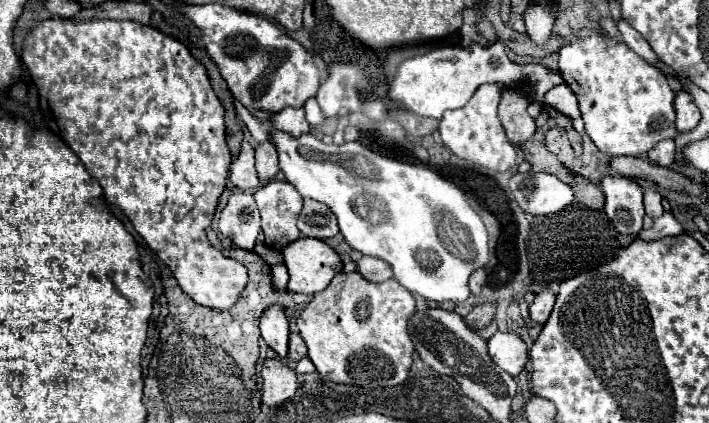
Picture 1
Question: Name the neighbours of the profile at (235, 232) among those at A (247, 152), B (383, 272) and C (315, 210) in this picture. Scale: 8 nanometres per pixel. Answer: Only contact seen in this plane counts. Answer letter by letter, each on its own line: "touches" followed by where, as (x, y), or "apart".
A: touches (246, 191)
B: apart
C: apart

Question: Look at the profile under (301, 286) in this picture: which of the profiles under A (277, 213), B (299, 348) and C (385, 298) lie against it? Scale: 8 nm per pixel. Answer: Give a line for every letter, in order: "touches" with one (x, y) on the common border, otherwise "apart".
A: touches (290, 243)
B: apart
C: touches (329, 283)

